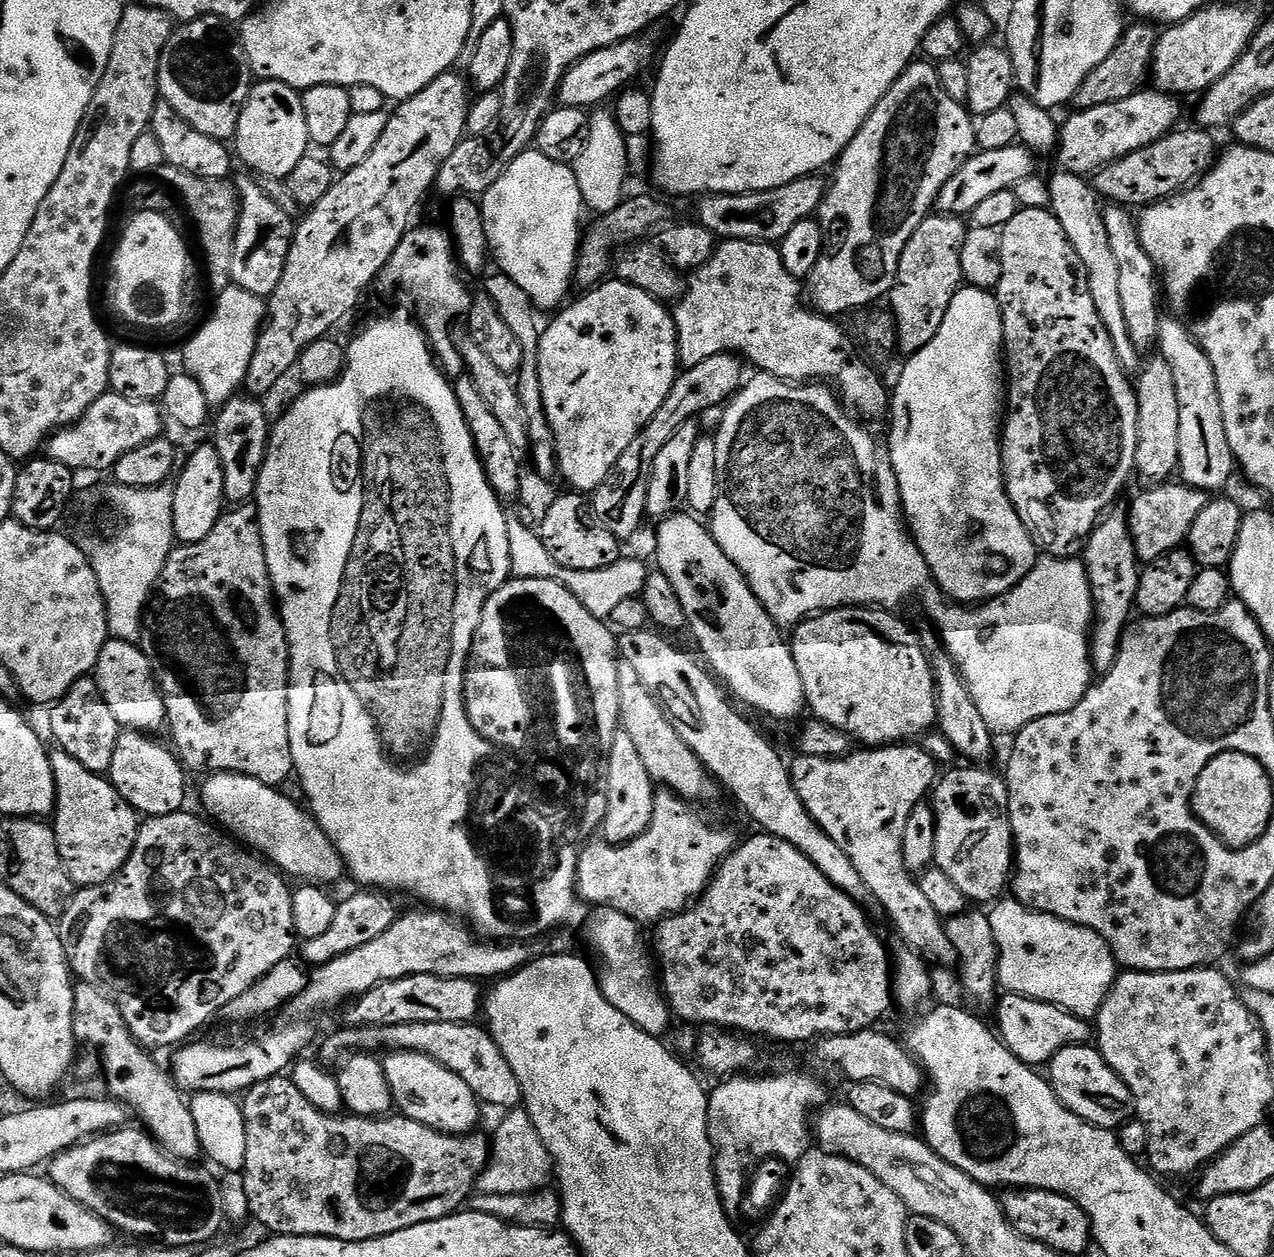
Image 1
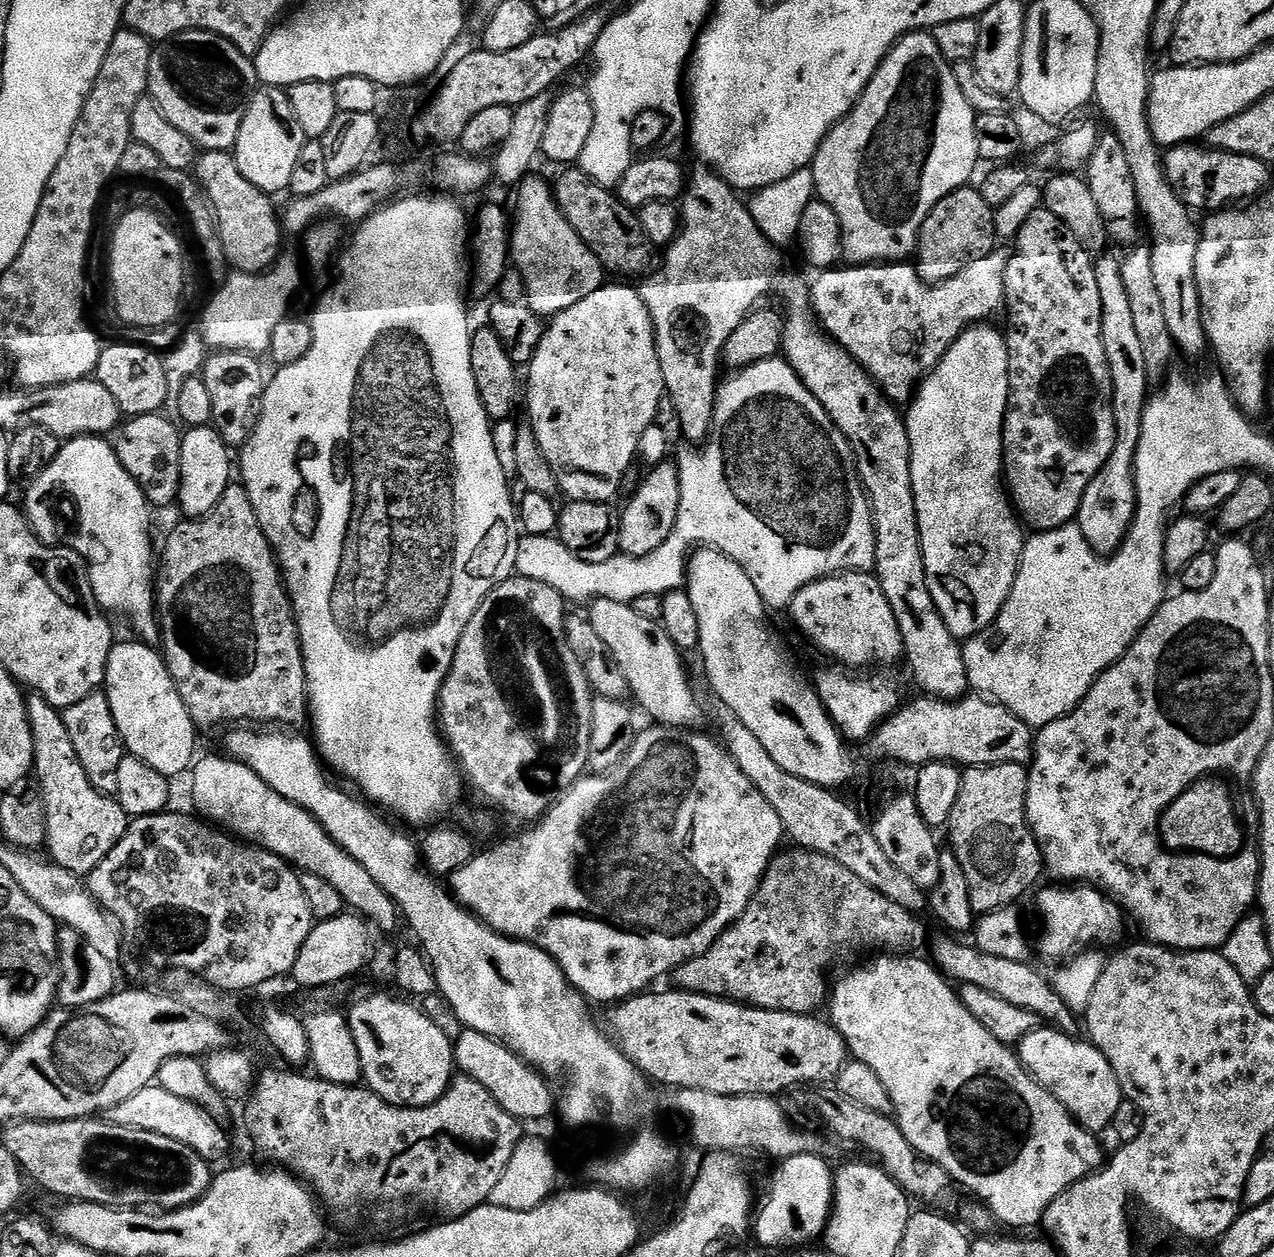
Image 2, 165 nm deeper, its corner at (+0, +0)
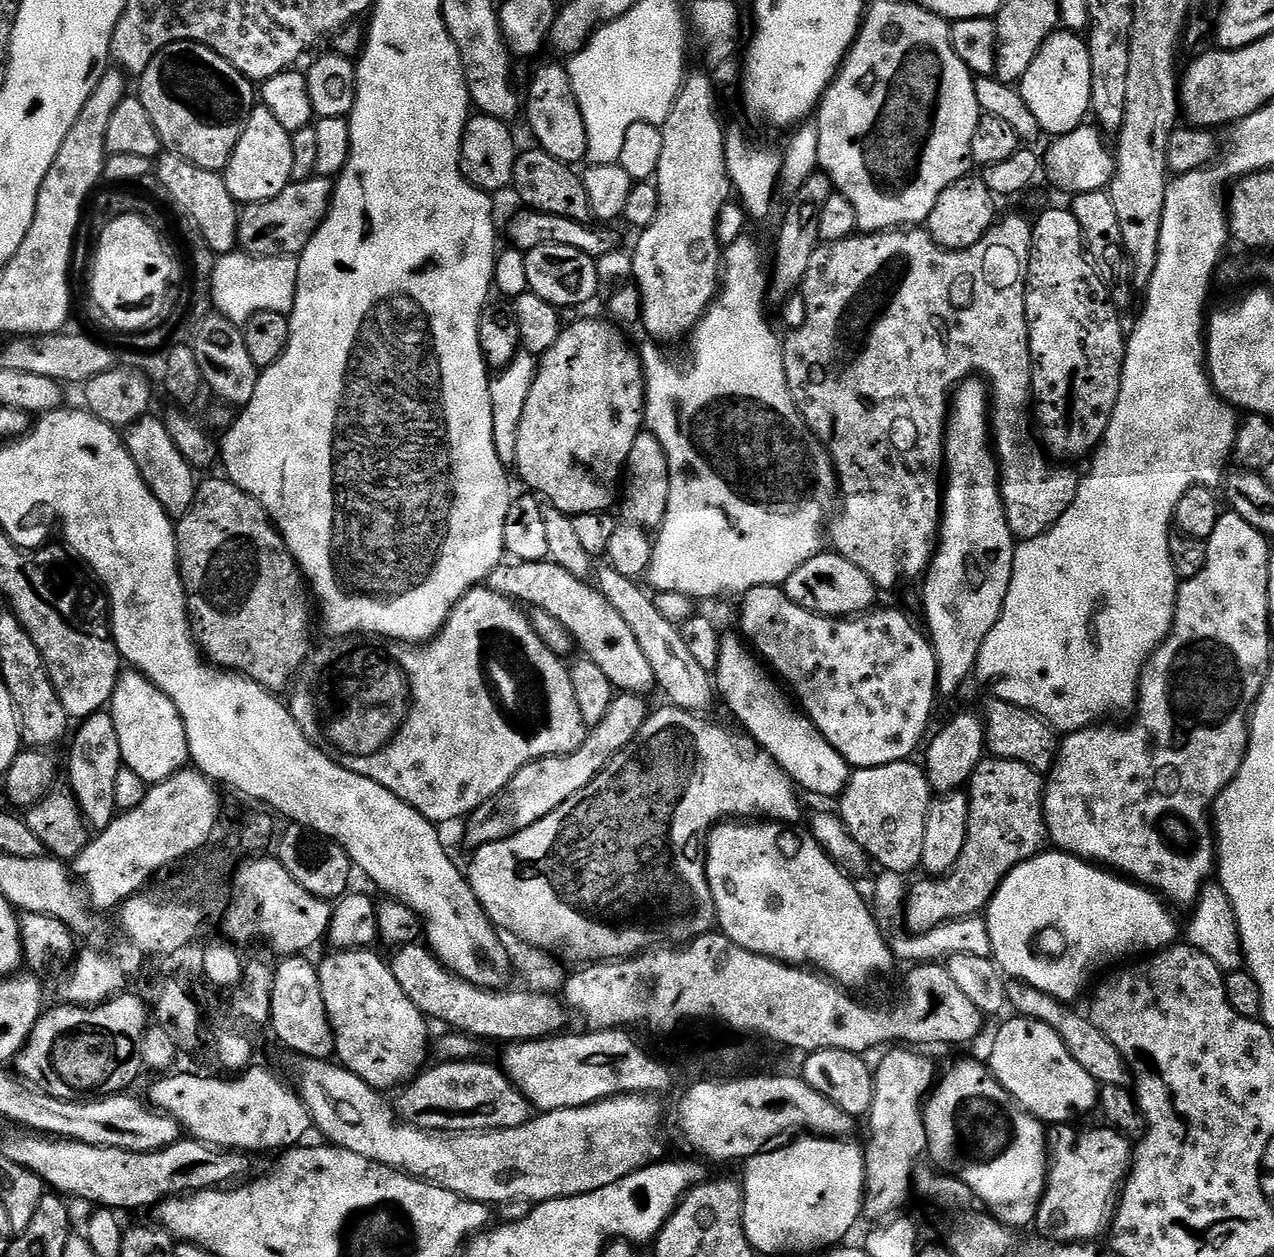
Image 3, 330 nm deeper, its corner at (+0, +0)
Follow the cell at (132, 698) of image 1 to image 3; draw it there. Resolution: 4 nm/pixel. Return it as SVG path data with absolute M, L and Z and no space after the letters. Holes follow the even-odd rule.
M137 669L121 673L110 711L118 732L121 761L147 784L165 780L190 760L185 724L173 700Z

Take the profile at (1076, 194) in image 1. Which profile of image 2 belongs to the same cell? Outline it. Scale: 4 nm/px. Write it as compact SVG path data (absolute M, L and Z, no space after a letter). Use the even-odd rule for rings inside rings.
M1104 254L1095 261L1098 278L1098 294L1102 296L1102 346L1106 350L1106 362L1112 379L1112 409L1116 441L1106 466L1094 474L1094 482L1086 486L1082 502L1076 511L1075 523L1086 538L1092 551L1098 556L1109 557L1120 549L1136 516L1136 475L1134 458L1138 450L1138 438L1142 432L1144 408L1149 402L1150 381L1146 374L1146 362L1142 362L1142 345L1134 331L1134 318L1130 315L1130 302L1122 286L1121 261Z

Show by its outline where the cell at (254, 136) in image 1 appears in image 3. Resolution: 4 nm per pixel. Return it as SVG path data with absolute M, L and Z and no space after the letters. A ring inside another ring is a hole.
M257 106L248 115L246 126L240 135L238 146L228 159L228 167L224 181L230 194L244 204L269 200L286 190L292 180L294 166L294 150L292 149L292 133L282 126L270 109Z

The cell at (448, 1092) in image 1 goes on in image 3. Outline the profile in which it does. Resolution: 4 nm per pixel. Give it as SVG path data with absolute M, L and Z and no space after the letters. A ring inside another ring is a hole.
M364 946L345 948L348 948L345 952L332 952L318 964L322 996L332 1022L332 1034L336 1038L335 1059L374 1089L385 1090L395 1084L403 1085L411 1081L426 1064L424 1059L428 1056L430 1045L426 1012L402 990L387 959L384 961L376 952L367 952L368 948Z

